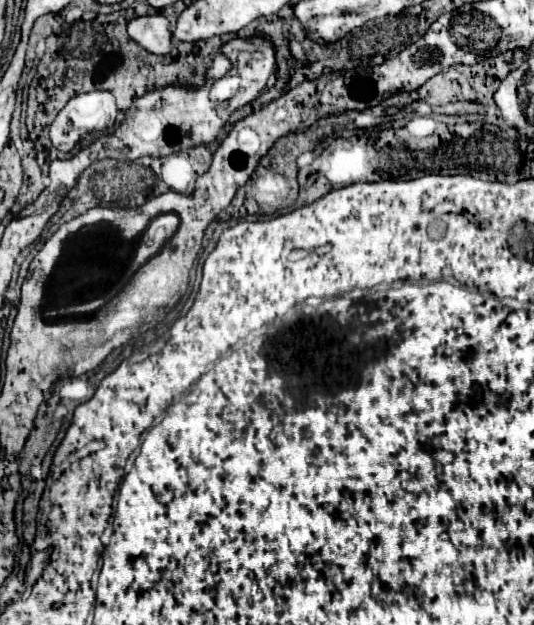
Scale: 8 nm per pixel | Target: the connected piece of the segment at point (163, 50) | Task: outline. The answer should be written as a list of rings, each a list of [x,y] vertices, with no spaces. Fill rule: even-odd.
[[[144,16],[136,18],[128,24],[128,36],[152,54],[168,54],[170,52],[170,22],[162,16]]]

